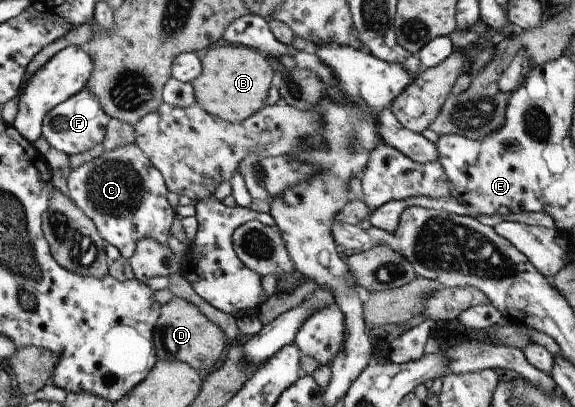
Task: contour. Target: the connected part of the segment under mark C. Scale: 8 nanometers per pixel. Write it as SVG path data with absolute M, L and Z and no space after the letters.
M125 145L105 151L81 166L66 178L69 198L90 218L99 236L129 260L141 239L150 238L168 244L169 228L175 217L167 201L168 188L163 175L136 145Z

